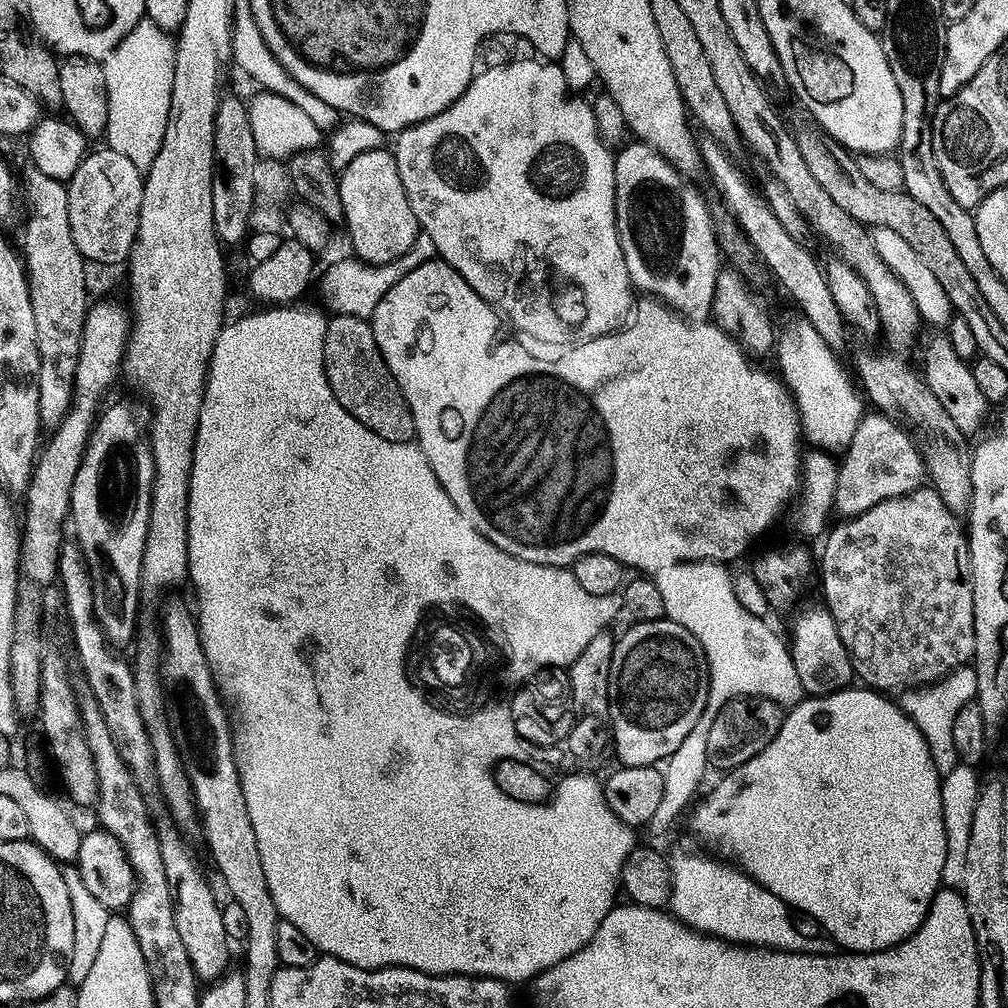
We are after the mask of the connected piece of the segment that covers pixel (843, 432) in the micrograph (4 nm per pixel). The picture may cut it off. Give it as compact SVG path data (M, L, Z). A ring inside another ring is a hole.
M798 320L788 330L779 333L776 340L777 354L779 364L787 366L782 373L782 380L795 401L803 439L815 449L831 454L843 453L853 441L854 433L863 420L864 402L855 383L850 382L847 372L836 358L835 349L829 347L812 324Z

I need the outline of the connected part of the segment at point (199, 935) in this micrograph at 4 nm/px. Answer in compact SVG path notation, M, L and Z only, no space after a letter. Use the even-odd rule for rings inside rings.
M165 818L156 824L158 846L162 850L162 866L166 866L166 878L174 886L172 909L178 934L182 937L182 946L186 946L186 954L196 972L197 981L211 982L219 980L229 971L228 959L232 956L233 945L223 922L221 901L216 901L216 896L183 835L185 833L171 819Z

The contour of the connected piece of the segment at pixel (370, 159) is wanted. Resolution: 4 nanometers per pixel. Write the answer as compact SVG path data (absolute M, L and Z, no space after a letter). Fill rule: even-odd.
M387 147L358 154L342 169L338 179L346 231L352 239L353 253L361 256L365 265L381 266L391 260L392 263L399 261L410 249L417 247L416 235L419 237L422 229L414 210L410 210L410 198L406 198L396 157Z

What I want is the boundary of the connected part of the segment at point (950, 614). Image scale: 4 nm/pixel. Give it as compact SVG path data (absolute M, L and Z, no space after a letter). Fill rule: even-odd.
M921 486L905 496L878 502L878 506L870 506L870 510L840 523L844 524L838 525L833 532L831 529L823 537L824 553L820 560L818 556L818 572L820 568L820 584L824 587L823 603L834 618L838 638L842 638L842 646L846 646L853 673L859 679L861 676L864 679L861 681L867 687L881 694L903 694L913 688L927 688L929 684L935 684L950 675L955 668L965 667L974 657L974 598L972 584L968 580L968 538L958 518L949 511L942 498L938 498L931 486Z

